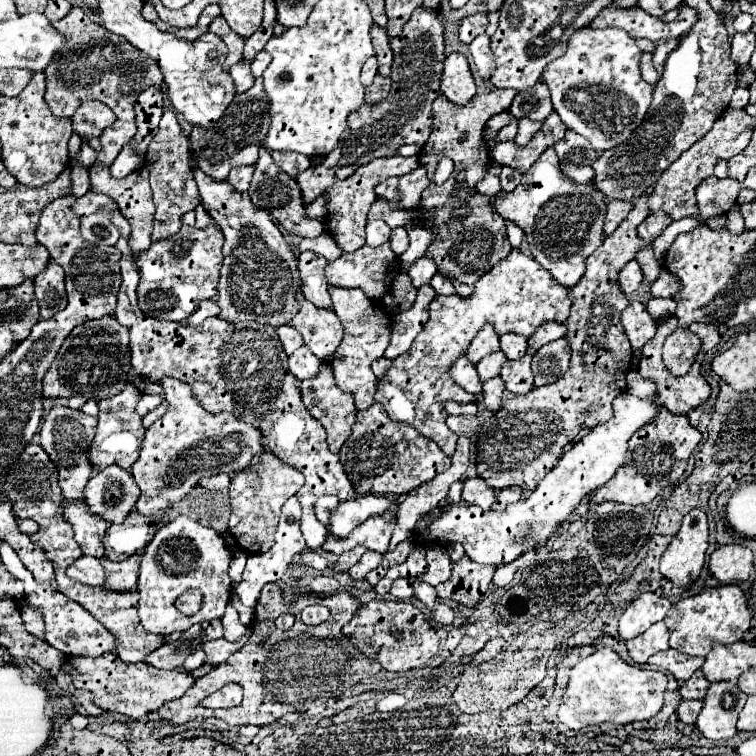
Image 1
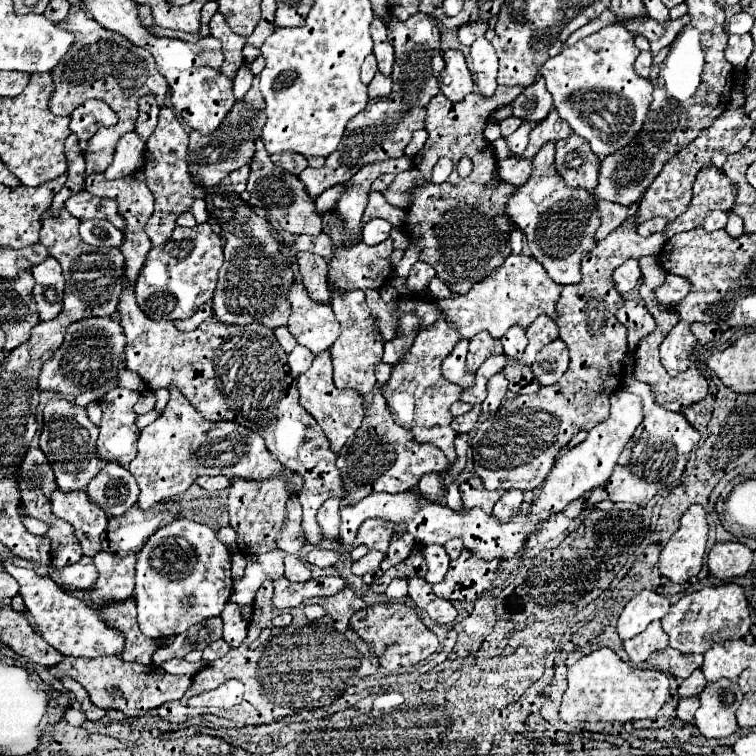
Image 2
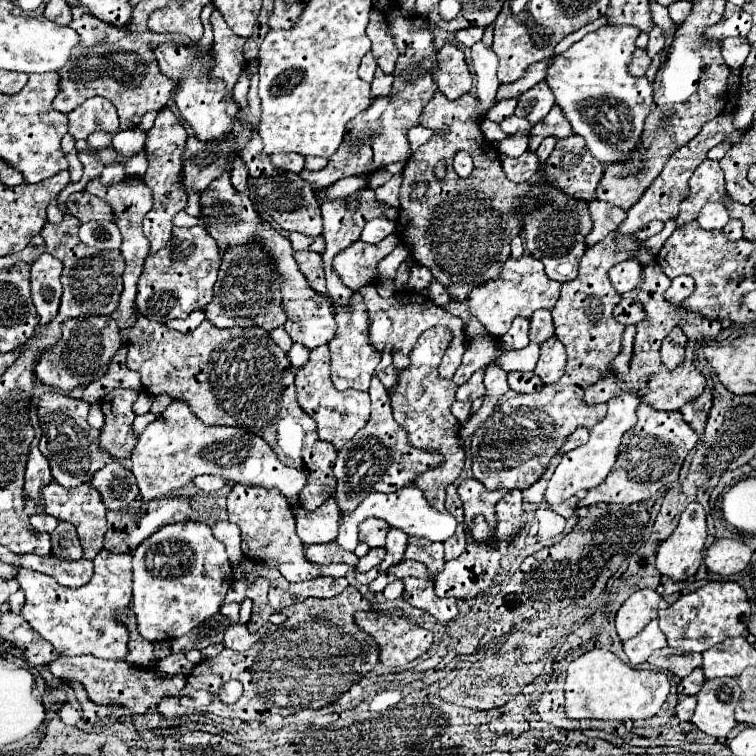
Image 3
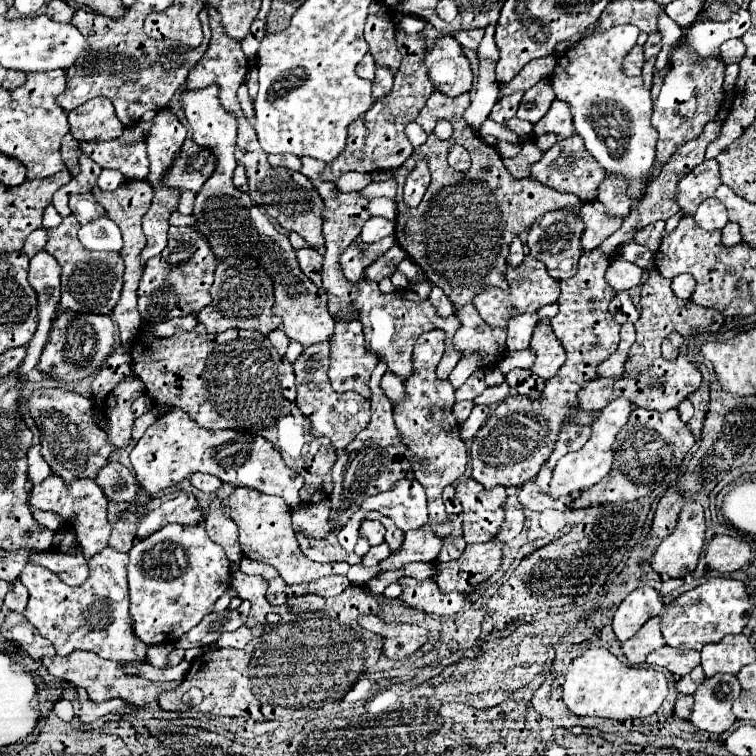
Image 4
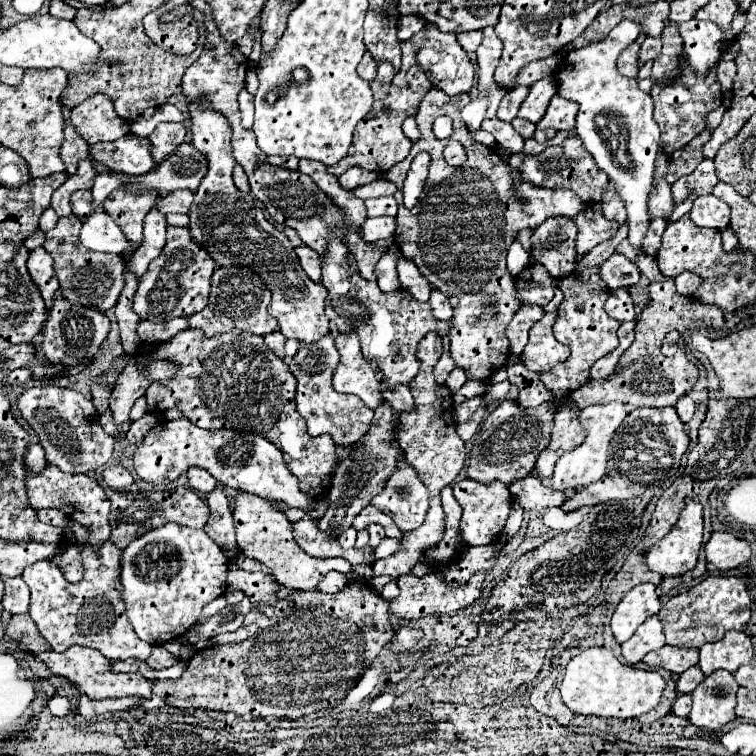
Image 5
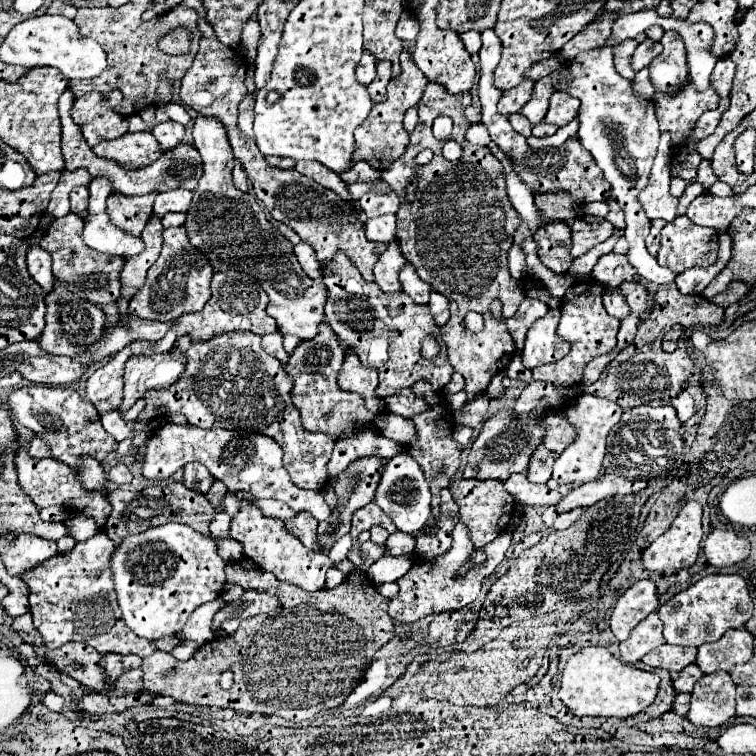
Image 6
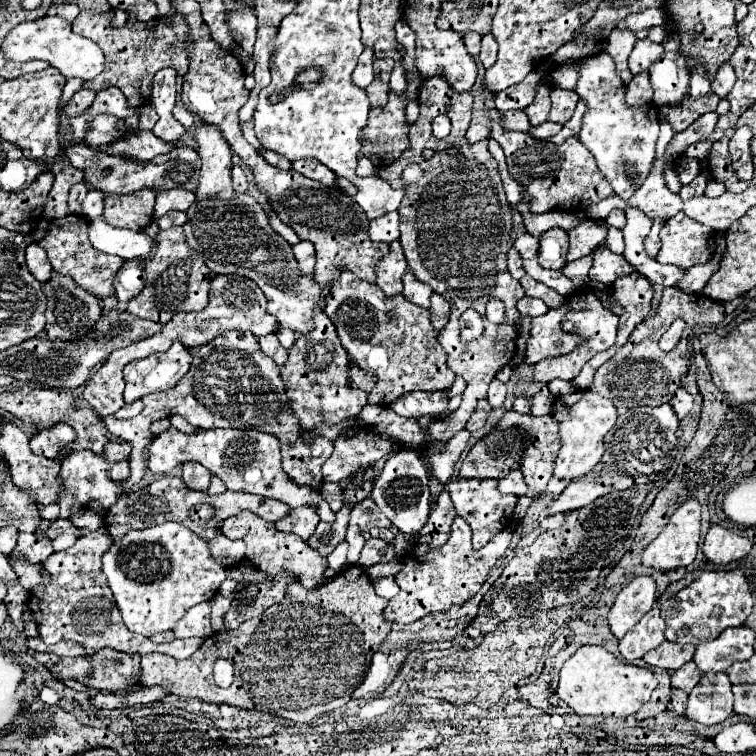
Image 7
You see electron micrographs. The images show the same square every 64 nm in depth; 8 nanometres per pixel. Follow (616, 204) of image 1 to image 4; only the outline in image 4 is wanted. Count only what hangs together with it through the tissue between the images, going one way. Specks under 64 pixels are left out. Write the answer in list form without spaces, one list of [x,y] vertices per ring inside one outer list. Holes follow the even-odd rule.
[[[598,200],[586,202],[580,208],[580,218],[584,222],[584,232],[582,232],[582,238],[580,238],[584,252],[598,248],[600,242],[606,240],[610,234],[614,234],[622,224],[620,218],[608,216],[604,212],[604,204],[600,204]]]

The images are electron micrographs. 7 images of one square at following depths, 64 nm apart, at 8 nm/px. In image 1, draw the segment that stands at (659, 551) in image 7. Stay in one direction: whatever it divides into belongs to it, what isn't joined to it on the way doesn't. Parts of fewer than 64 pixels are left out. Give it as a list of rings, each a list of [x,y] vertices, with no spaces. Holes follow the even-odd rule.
[[[692,508],[678,534],[662,554],[660,572],[670,582],[686,586],[700,576],[708,548],[708,520],[700,508]]]

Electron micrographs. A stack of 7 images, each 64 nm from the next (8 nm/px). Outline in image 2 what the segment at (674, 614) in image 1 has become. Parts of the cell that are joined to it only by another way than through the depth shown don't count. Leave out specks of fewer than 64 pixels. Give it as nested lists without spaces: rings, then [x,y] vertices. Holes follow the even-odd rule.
[[[728,582],[720,586],[706,586],[684,596],[680,602],[670,606],[668,614],[660,622],[664,632],[670,636],[672,648],[684,654],[704,654],[716,642],[744,638],[750,628],[750,610],[744,590],[738,584]]]

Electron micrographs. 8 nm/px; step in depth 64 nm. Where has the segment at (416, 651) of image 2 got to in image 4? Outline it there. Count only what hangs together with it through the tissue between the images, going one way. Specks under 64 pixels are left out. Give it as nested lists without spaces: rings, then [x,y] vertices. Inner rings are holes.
[[[360,616],[360,626],[376,632],[386,638],[384,654],[390,660],[402,660],[414,654],[428,638],[428,632],[420,626],[412,624],[398,624],[398,622],[384,622],[378,616]]]

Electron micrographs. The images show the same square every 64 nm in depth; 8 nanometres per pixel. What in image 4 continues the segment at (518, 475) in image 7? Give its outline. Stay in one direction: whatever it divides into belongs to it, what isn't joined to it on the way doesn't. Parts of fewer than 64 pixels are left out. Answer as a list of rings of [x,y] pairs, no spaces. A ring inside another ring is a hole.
[[[534,480],[516,486],[512,492],[518,496],[520,504],[524,508],[528,508],[528,510],[546,510],[546,508],[567,510],[570,502],[573,500],[571,496],[564,496],[564,498],[558,498],[558,500],[554,498],[552,500],[552,496],[548,492],[540,492],[540,486]]]

